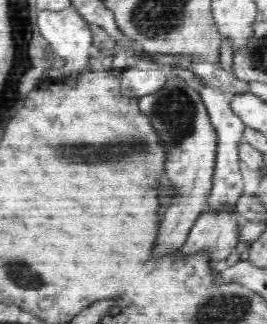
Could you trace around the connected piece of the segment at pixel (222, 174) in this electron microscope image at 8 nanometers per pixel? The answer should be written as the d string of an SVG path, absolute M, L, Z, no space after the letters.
M201 76L198 77L202 79L202 86L200 86L199 93L201 94L201 99L203 100L203 103L207 108L210 122L212 123L212 126L214 127L214 130L217 134L217 155L215 156L215 171L213 172L211 192L209 194L207 202L208 208L212 210L219 210L219 208L228 207L228 209L232 209L232 211L234 211L235 204L238 202L238 198L242 196L242 188L244 188L244 182L242 181L242 175L240 174L240 164L238 163L238 146L240 146L240 142L243 138L245 124L242 122L242 120L240 120L239 116L236 116L236 114L234 114L234 111L231 109L230 103L226 101L223 92L218 87L214 87L212 83L206 81L206 79L202 78Z

